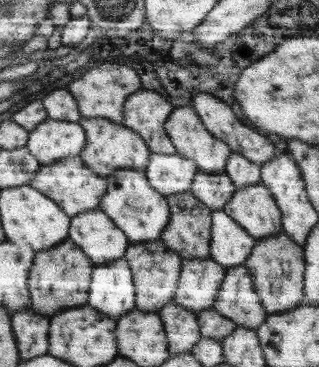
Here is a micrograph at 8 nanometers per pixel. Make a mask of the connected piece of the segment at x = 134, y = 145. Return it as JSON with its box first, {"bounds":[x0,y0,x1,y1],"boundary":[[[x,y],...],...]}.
{"bounds":[77,119,150,177],"boundary":[[[82,119],[77,123],[82,125],[88,134],[87,146],[81,153],[80,158],[85,164],[97,173],[100,177],[110,177],[114,172],[122,168],[138,170],[145,173],[150,158],[149,146],[132,129],[125,128],[124,125],[113,124],[112,121],[105,119]]]}

